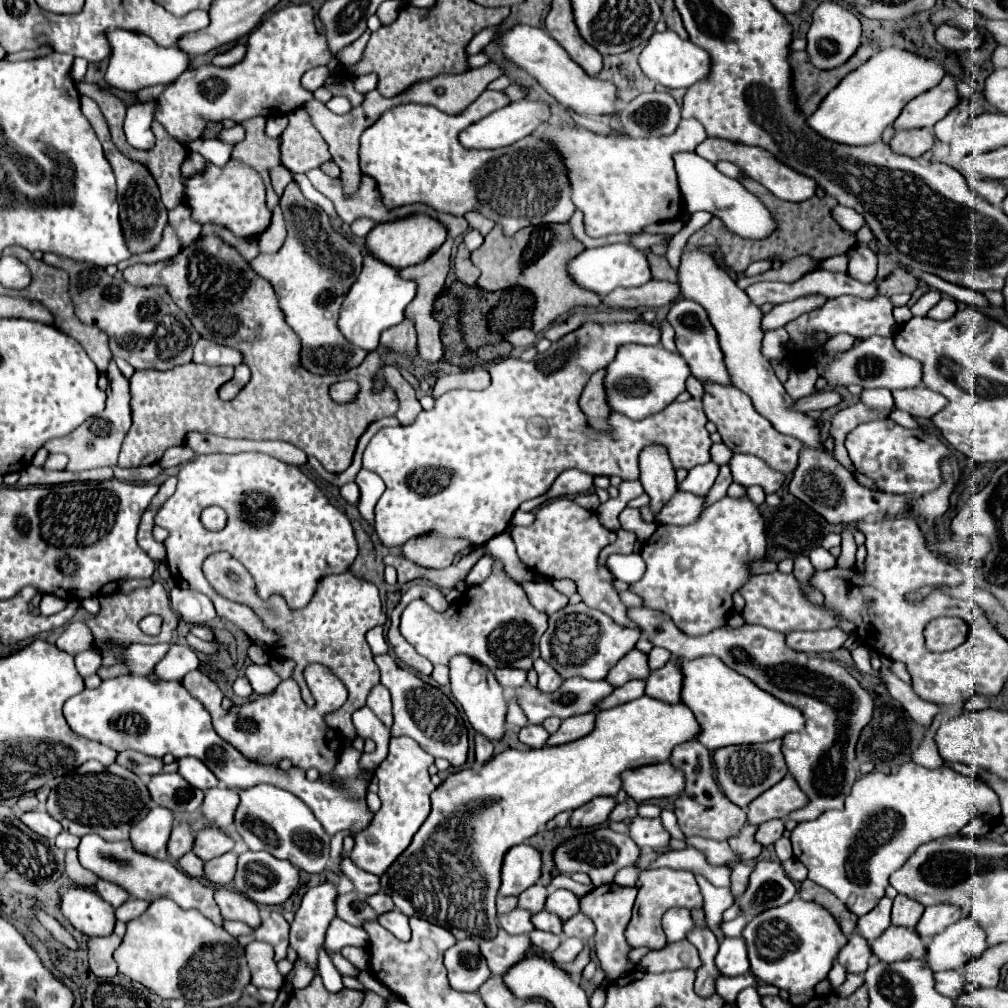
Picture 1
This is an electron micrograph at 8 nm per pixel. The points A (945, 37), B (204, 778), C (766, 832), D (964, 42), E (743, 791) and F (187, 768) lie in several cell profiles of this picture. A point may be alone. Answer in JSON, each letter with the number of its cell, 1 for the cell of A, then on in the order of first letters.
{"A":1,"B":2,"C":3,"D":1,"E":4,"F":2}

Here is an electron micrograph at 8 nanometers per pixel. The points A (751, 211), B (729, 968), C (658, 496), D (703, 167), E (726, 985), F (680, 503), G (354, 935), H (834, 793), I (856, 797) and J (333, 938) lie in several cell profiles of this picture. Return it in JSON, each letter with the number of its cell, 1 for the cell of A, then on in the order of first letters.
{"A":1,"B":2,"C":3,"D":1,"E":4,"F":5,"G":6,"H":7,"I":8,"J":6}

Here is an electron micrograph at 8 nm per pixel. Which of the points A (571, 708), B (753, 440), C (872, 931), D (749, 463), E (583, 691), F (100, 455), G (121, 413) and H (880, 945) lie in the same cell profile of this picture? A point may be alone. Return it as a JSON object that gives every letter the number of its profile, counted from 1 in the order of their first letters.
{"A":1,"B":2,"C":3,"D":4,"E":1,"F":5,"G":5,"H":6}

